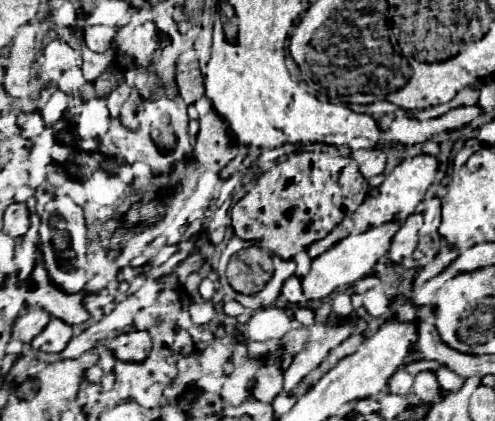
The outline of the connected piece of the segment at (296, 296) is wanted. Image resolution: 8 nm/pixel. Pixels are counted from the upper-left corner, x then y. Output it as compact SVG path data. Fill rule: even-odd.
M292 276L284 282L282 286L282 298L290 304L300 304L302 298L304 298L304 292L302 292L302 282L298 276Z

